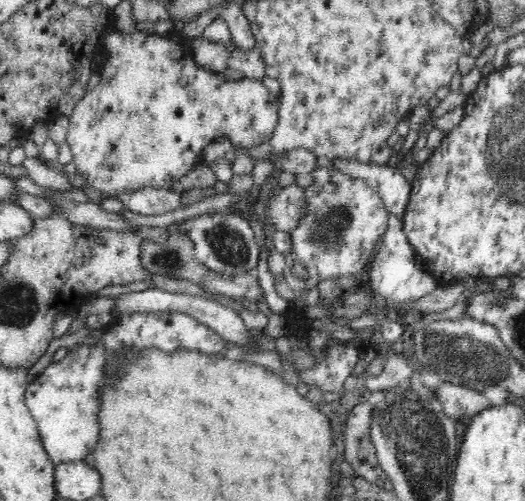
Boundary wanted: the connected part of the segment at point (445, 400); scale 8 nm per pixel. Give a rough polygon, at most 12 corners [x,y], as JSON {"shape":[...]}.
{"shape":[[449,381],[435,397],[453,419],[492,405],[479,391]]}

